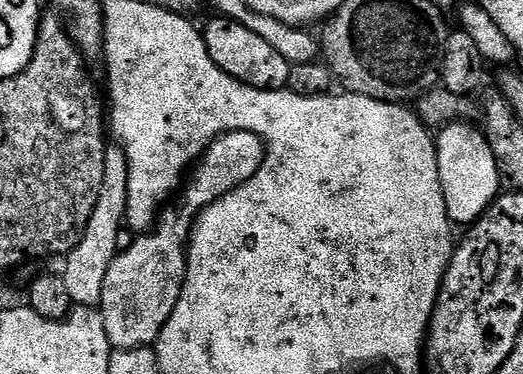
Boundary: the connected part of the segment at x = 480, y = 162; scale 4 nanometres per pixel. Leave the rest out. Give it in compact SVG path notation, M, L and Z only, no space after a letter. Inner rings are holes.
M464 121L447 124L436 139L436 156L448 218L456 225L475 224L502 191L502 176L483 130L475 131Z

